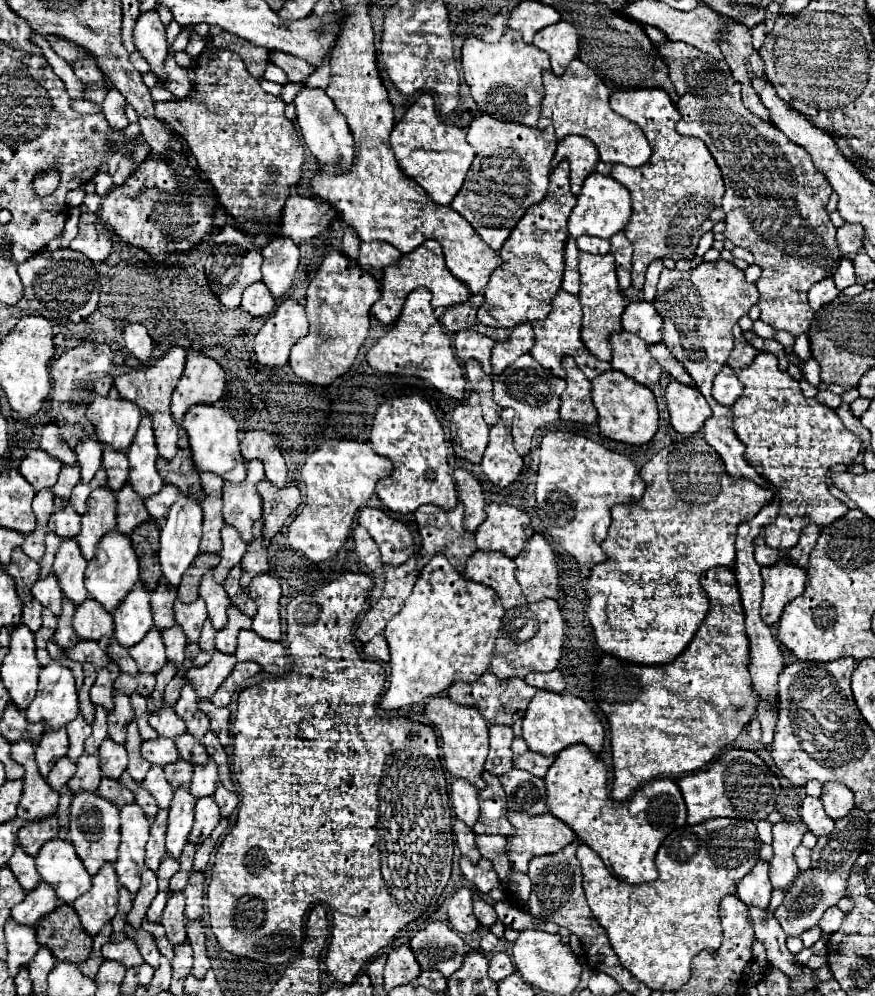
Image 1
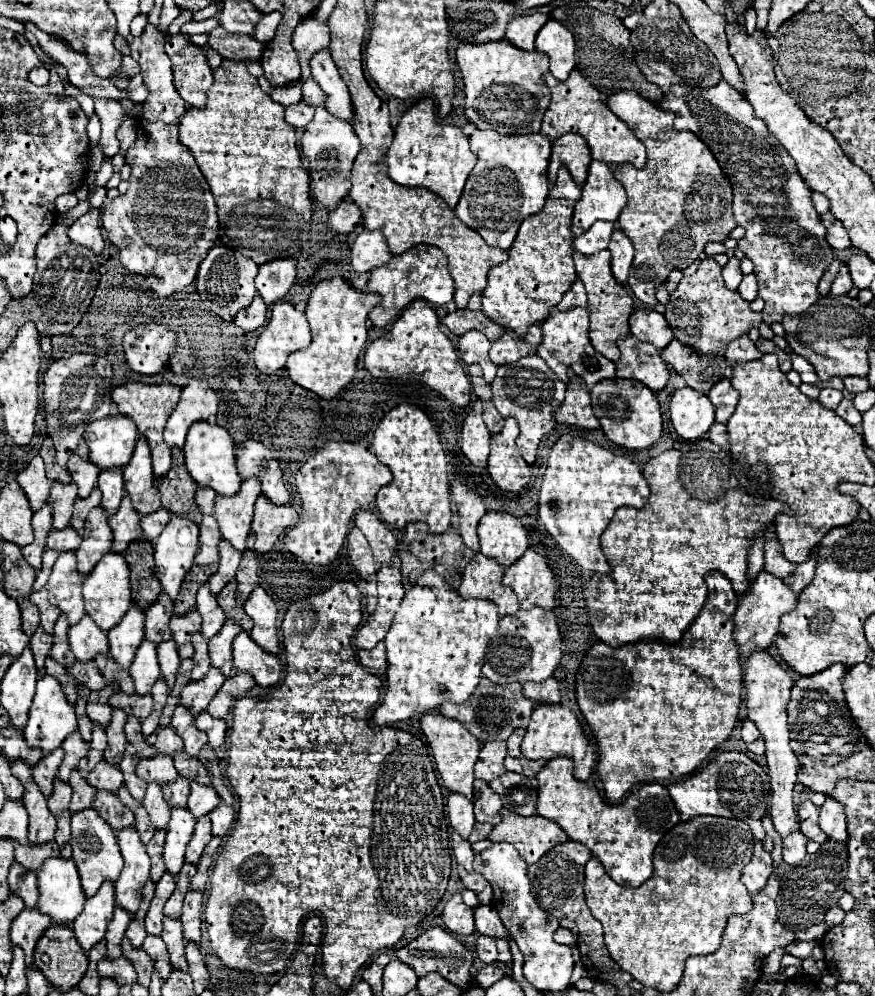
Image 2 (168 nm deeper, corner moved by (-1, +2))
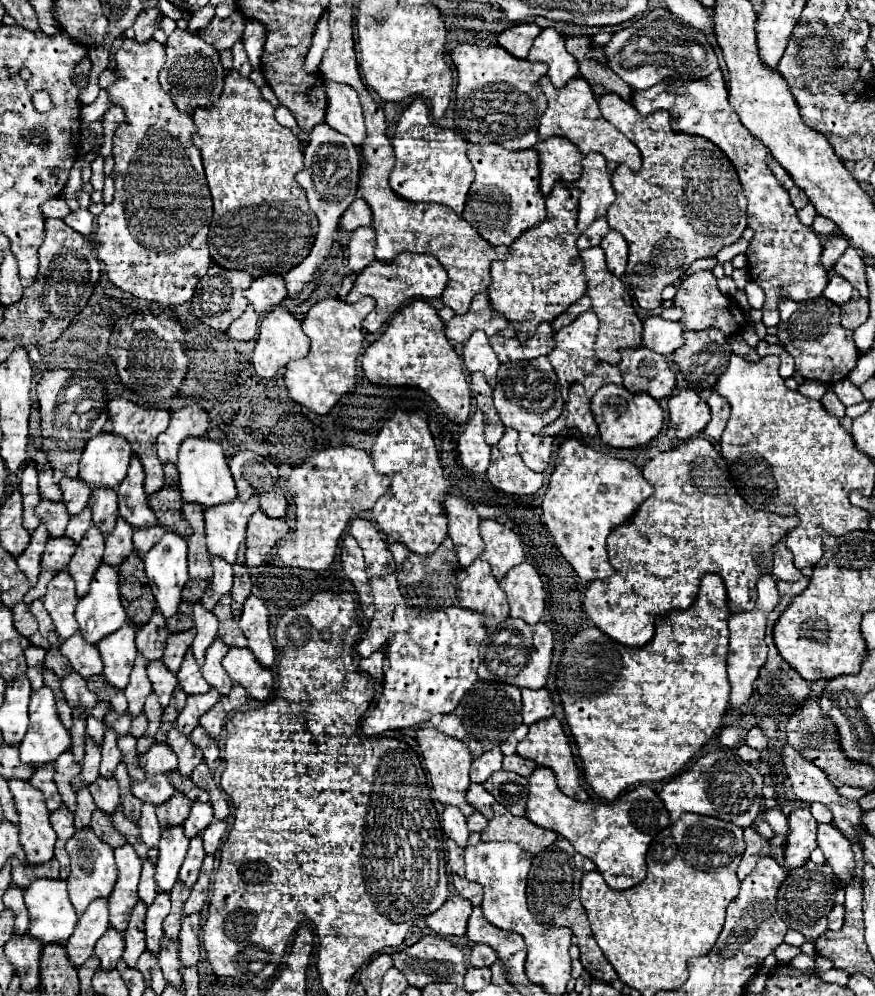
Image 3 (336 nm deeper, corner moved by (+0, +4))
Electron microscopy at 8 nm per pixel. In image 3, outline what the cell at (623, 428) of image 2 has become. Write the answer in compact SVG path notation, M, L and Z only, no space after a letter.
M607 384L591 398L591 412L599 428L599 436L613 448L635 448L655 438L663 426L663 410L649 394L629 394L623 386Z

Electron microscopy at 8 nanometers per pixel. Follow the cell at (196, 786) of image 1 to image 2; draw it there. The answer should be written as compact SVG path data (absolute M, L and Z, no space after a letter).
M196 780L192 782L192 792L188 798L188 810L194 814L194 818L200 818L208 812L212 812L220 804L220 798L216 796L212 786L198 784Z

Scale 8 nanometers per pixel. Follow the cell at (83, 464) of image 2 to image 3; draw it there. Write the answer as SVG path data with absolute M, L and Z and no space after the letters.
M63 478L63 480L59 482L59 488L61 488L61 492L63 492L63 502L65 502L65 506L67 506L69 516L79 514L79 512L87 506L91 488L85 486L85 482L81 482L79 478Z

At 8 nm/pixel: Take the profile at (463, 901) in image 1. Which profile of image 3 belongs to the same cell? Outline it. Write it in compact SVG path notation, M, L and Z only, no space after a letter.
M453 894L445 900L445 904L425 918L427 928L431 928L439 936L463 936L467 932L467 918L471 914L471 902Z

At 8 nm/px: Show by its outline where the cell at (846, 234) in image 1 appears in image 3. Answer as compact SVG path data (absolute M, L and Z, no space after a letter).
M815 216L815 220L813 220L813 232L817 232L817 234L821 234L821 236L831 236L831 234L835 234L837 232L837 226L829 220L829 218L825 218L825 216Z

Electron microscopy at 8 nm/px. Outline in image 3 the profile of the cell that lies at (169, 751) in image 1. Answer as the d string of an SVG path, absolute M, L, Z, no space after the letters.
M155 774L155 776L147 776L145 782L133 782L131 792L141 802L149 802L153 806L159 806L175 794L175 788L169 784L165 774Z

